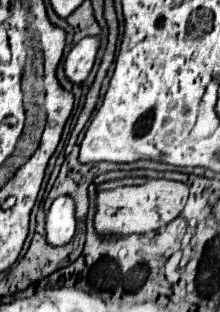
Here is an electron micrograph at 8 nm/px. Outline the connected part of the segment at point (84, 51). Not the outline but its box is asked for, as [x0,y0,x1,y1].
[64,36,100,84]

